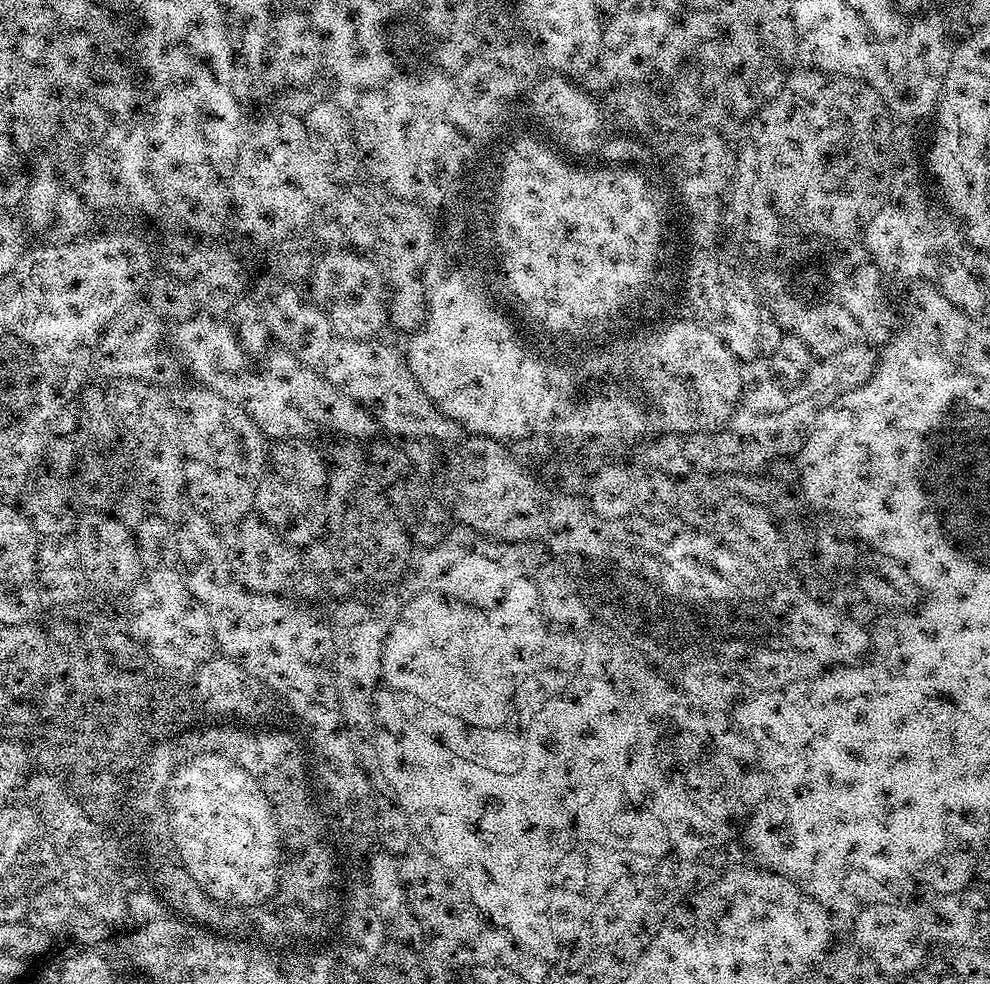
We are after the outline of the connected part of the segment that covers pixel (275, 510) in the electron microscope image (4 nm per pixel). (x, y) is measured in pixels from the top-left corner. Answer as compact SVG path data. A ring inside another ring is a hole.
M280 442L271 449L270 463L264 469L256 495L255 515L261 516L291 548L304 550L309 544L319 541L328 527L326 490L328 489L328 466L325 457L308 442Z

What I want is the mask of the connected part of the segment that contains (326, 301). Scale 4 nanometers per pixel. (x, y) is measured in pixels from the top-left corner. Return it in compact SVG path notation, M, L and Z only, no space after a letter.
M324 250L316 257L307 287L312 287L310 299L330 318L334 330L351 340L375 340L384 327L389 327L388 301L390 289L383 271L375 259L356 250Z

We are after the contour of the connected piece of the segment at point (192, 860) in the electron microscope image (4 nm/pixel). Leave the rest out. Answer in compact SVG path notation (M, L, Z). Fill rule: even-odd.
M198 754L180 761L173 768L172 777L168 783L166 815L170 822L172 841L186 866L186 870L190 870L191 876L194 877L194 882L198 882L198 886L202 886L202 890L206 890L206 894L210 894L210 898L214 898L220 904L235 906L241 910L251 910L257 906L267 905L269 903L268 899L273 899L277 895L282 859L280 827L276 825L274 810L270 806L270 798L266 798L262 786L258 786L258 782L254 782L254 778L250 778L250 774L246 774L246 770L242 770L242 766L238 766L238 762L230 762L230 758L222 758L222 754Z

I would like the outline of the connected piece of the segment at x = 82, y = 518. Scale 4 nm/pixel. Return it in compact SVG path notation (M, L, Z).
M84 510L79 513L74 539L78 546L78 555L82 558L82 570L86 570L86 578L93 589L100 592L131 593L133 586L140 581L145 571L139 561L136 534L127 528L118 518L110 518L101 512Z

